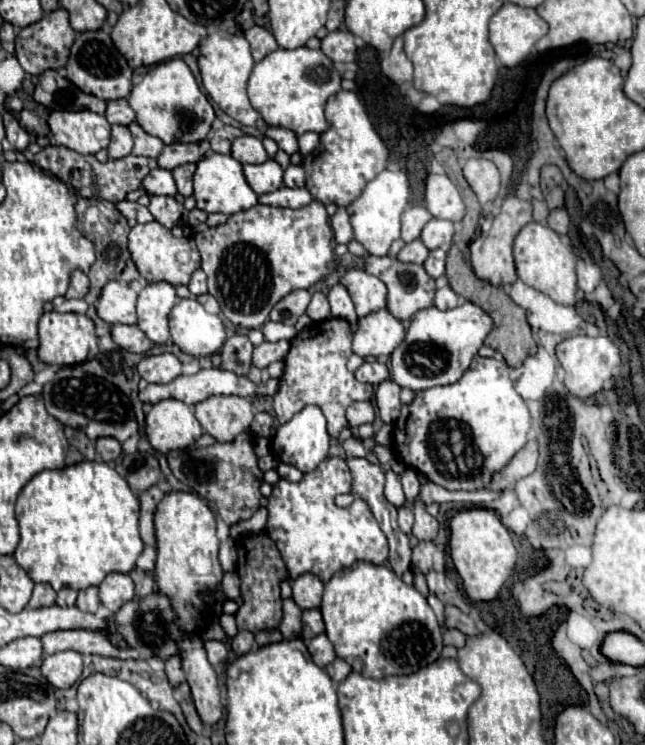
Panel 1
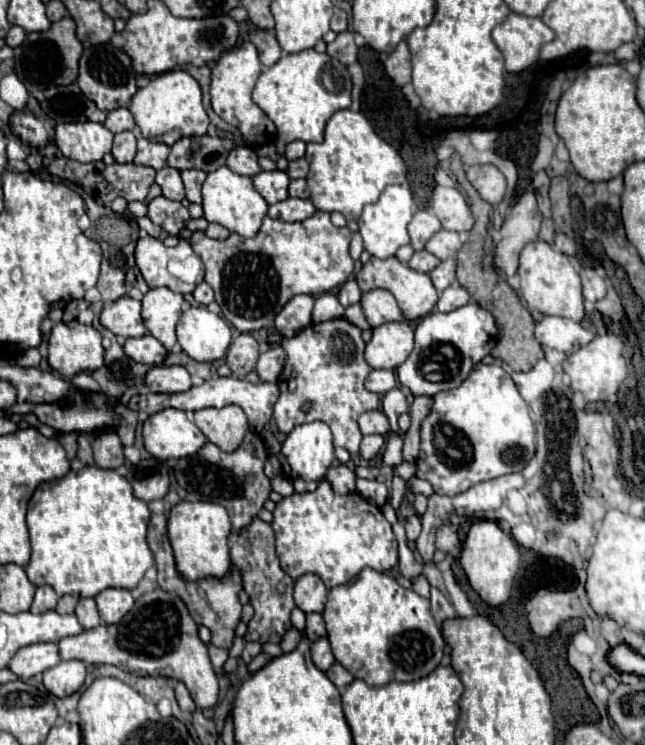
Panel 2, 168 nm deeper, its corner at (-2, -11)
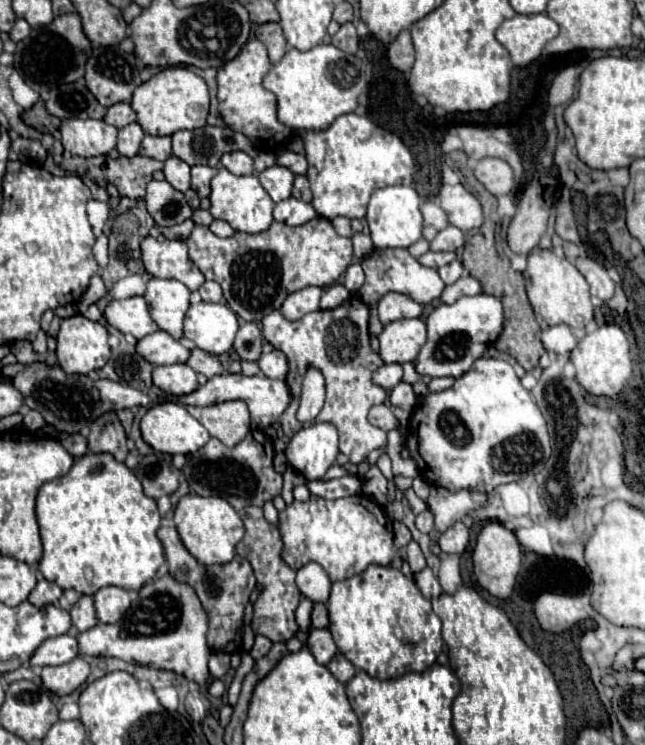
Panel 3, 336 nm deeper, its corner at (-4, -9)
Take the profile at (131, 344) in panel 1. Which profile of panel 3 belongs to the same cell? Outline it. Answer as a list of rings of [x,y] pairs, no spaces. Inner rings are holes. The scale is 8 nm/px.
[[[155,331],[137,341],[137,353],[149,361],[151,365],[175,365],[185,363],[189,357],[189,349],[175,341],[165,331]]]

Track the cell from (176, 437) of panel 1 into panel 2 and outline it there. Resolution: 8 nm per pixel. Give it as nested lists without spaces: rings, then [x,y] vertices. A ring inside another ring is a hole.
[[[163,409],[143,423],[143,443],[153,457],[167,461],[195,455],[207,437],[185,411]]]

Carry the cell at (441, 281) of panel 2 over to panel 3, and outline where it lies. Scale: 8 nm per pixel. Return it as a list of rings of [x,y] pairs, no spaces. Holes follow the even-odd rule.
[[[455,259],[455,261],[451,261],[449,265],[439,267],[439,275],[441,275],[441,279],[443,279],[443,283],[445,283],[445,285],[455,283],[455,281],[463,275],[463,265],[461,265],[461,261],[459,261],[459,259]]]

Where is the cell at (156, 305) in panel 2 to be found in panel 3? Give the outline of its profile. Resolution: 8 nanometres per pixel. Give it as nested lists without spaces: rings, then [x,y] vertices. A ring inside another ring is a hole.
[[[153,277],[147,283],[145,301],[153,321],[173,339],[183,337],[183,317],[189,307],[189,289],[175,279]]]

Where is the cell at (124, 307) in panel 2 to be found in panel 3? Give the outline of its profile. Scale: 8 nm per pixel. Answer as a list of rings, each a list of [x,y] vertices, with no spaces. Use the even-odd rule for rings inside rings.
[[[129,297],[123,301],[111,301],[105,309],[105,319],[111,327],[121,333],[131,333],[135,339],[141,339],[159,327],[149,315],[149,307],[143,297]]]

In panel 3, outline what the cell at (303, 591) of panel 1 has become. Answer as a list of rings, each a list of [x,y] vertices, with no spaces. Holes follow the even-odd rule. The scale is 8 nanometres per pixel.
[[[305,565],[297,571],[297,587],[303,597],[311,599],[313,603],[325,603],[329,599],[331,581],[321,565]]]

